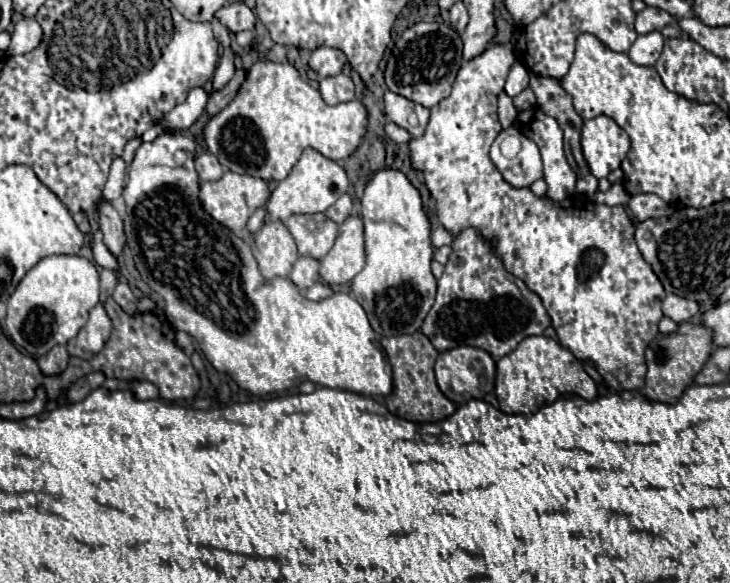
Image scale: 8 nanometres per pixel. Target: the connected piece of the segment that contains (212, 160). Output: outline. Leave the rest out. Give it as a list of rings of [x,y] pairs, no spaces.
[[[210,152],[196,156],[196,170],[200,174],[200,180],[218,180],[224,174],[224,168],[220,166],[218,158]]]

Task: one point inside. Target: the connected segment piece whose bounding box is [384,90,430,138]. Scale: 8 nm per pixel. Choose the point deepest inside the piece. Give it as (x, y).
(414, 117)

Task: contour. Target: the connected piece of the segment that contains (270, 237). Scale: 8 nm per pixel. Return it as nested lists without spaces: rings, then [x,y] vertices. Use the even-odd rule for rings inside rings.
[[[266,220],[262,230],[254,236],[254,256],[264,278],[286,278],[292,272],[292,262],[298,258],[296,242],[282,222]]]

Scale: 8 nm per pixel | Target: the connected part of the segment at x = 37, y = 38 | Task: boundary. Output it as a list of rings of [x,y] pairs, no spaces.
[[[22,18],[16,22],[10,42],[10,54],[26,54],[36,50],[42,42],[42,26],[34,18]]]

